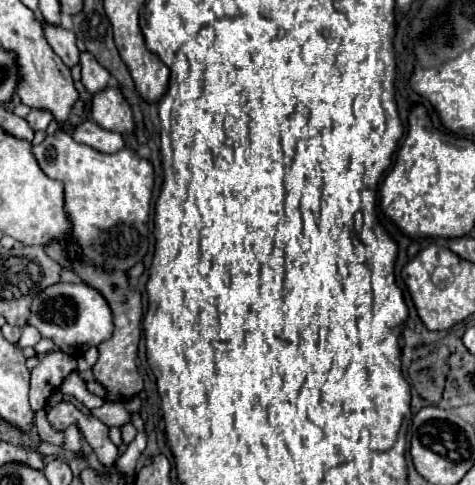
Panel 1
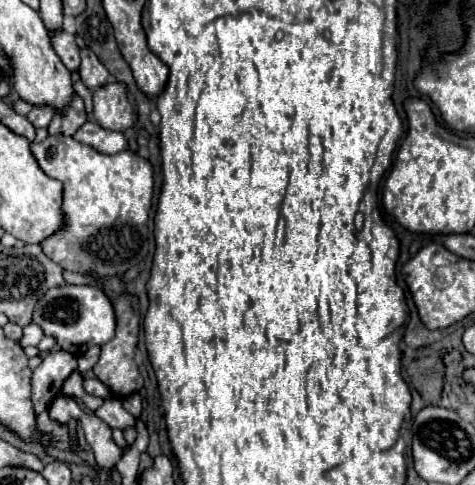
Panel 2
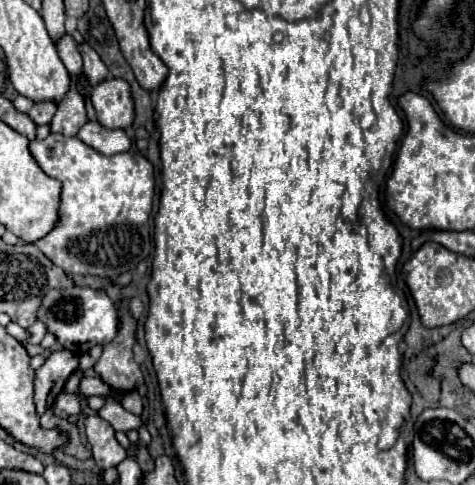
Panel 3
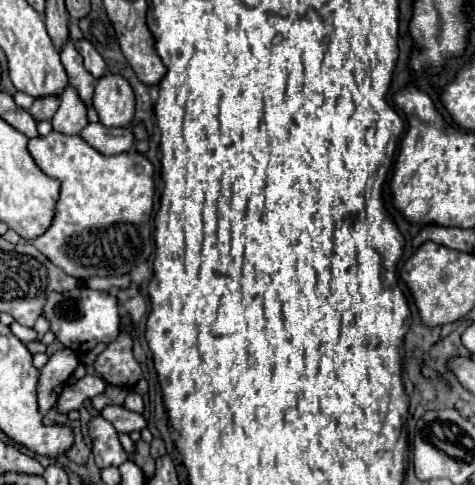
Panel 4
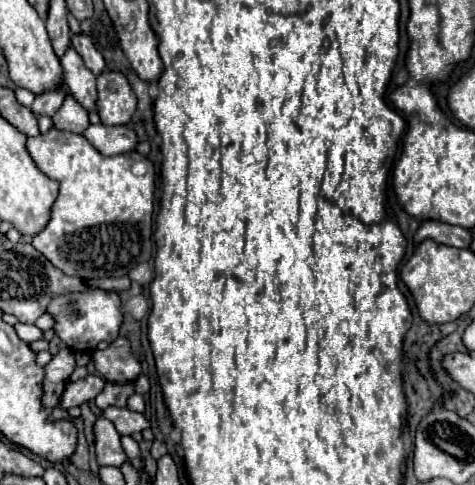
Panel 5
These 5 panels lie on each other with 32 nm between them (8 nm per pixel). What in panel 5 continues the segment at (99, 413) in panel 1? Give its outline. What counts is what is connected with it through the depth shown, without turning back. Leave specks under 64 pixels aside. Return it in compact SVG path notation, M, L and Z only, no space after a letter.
M106 408L104 418L108 418L116 426L118 434L134 434L150 426L150 422L142 414L128 408Z

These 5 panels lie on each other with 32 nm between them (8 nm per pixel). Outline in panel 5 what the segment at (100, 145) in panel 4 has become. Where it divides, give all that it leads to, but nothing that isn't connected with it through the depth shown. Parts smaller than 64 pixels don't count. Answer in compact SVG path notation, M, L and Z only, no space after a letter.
M90 124L82 136L104 156L116 156L130 152L136 144L136 132L128 126L104 126L104 124Z

